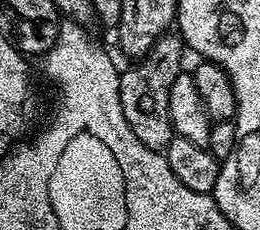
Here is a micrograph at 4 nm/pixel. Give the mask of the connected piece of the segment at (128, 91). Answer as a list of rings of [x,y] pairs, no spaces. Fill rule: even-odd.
[[[164,34],[142,58],[136,59],[132,68],[123,68],[119,73],[121,114],[129,122],[129,130],[137,134],[137,142],[149,146],[149,150],[163,152],[173,135],[169,118],[169,86],[179,77],[185,53],[185,45],[178,35]]]

